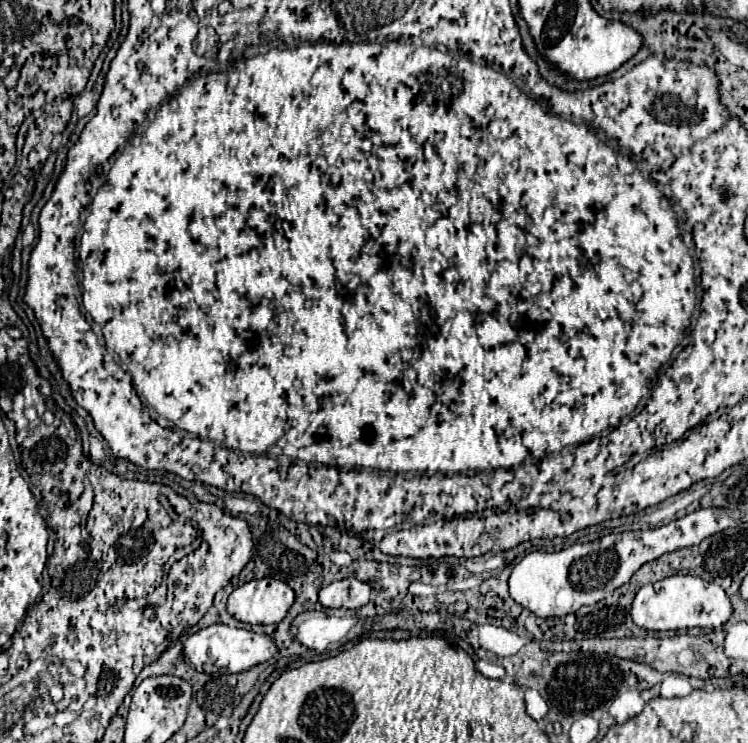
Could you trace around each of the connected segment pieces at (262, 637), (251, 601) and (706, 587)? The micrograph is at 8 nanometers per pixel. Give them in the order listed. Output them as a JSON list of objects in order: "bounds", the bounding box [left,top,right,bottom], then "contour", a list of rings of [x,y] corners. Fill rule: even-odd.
[{"bounds":[183,624,277,674],"contour":[[[213,624],[199,630],[183,646],[183,656],[197,668],[197,672],[207,672],[207,674],[245,672],[257,664],[271,660],[275,654],[277,646],[269,634],[257,634],[245,628],[231,628],[225,624]]]},{"bounds":[227,578,295,624],"contour":[[[261,578],[235,588],[227,600],[227,610],[247,624],[277,624],[287,616],[293,600],[295,592],[289,584]]]},{"bounds":[631,576,731,632],"contour":[[[669,576],[659,582],[643,586],[631,608],[631,618],[639,628],[665,632],[665,630],[687,630],[687,628],[719,628],[731,616],[731,602],[725,590],[697,576]]]}]

